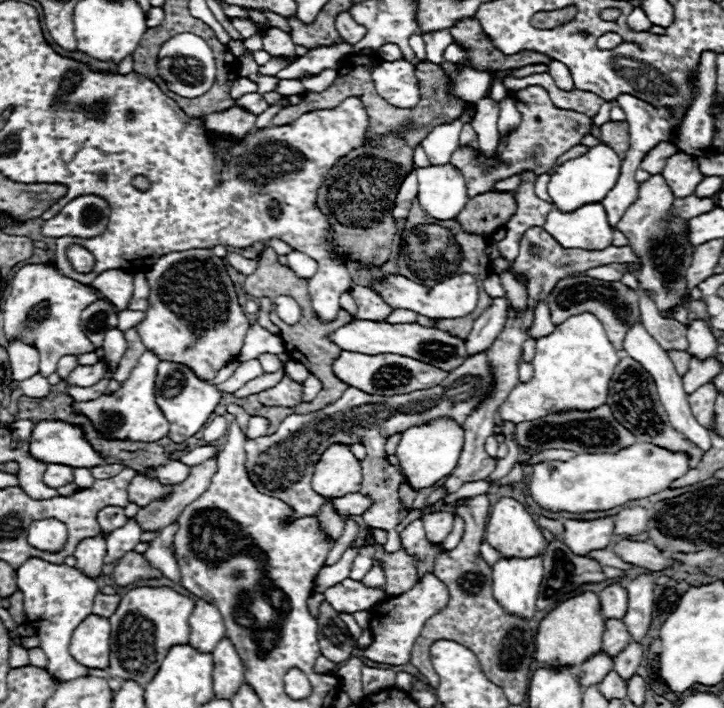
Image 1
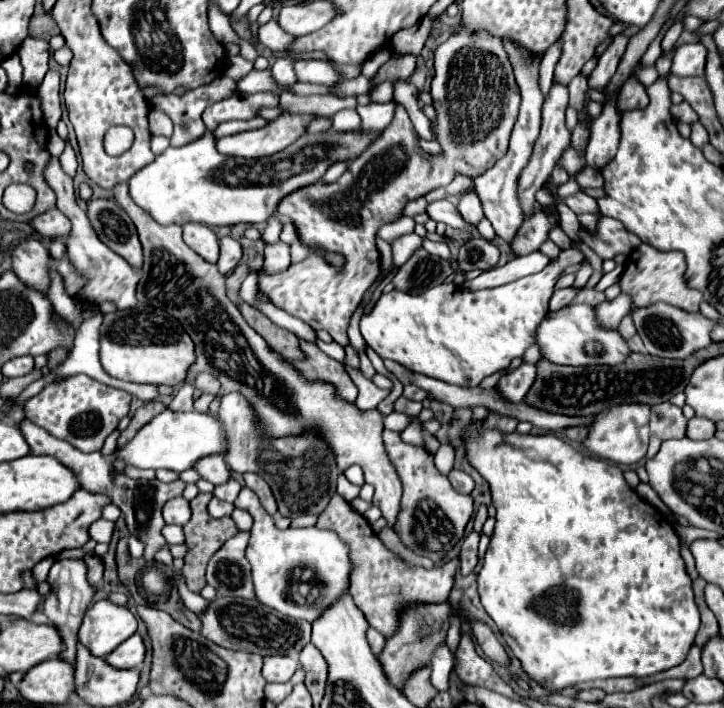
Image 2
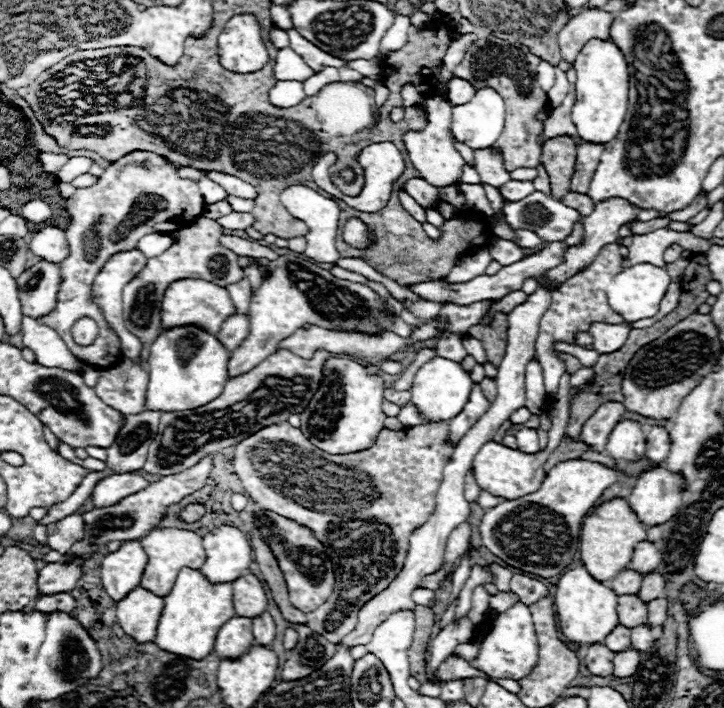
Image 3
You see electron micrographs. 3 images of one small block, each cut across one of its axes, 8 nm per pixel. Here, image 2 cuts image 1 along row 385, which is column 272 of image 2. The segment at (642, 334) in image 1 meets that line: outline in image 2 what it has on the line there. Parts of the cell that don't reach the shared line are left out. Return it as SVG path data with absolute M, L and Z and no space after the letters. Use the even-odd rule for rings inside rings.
M266 656L262 676L266 682L286 682L296 672L298 662L290 656Z

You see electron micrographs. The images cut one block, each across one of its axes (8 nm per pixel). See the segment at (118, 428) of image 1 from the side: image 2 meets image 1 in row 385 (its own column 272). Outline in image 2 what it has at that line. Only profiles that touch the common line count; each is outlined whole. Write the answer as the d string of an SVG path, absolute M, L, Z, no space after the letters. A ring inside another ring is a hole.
M282 114L264 128L216 140L216 150L224 156L240 156L240 158L272 156L298 140L304 134L304 128L310 118L312 116Z

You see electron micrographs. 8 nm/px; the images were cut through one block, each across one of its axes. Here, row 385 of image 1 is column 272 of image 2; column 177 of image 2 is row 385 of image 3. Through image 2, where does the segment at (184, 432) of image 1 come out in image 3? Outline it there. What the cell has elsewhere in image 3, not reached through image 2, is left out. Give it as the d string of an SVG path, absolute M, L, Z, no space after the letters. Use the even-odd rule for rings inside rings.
M178 326L170 330L162 328L150 346L146 408L174 412L194 410L206 402L212 402L218 394L222 394L228 380L228 358L230 352L222 346L222 342L198 326Z

